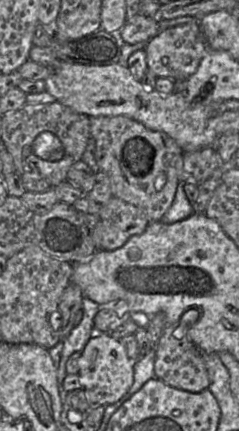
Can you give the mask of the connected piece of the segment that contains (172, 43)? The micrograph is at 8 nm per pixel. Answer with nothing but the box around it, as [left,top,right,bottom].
[145,21,209,83]

